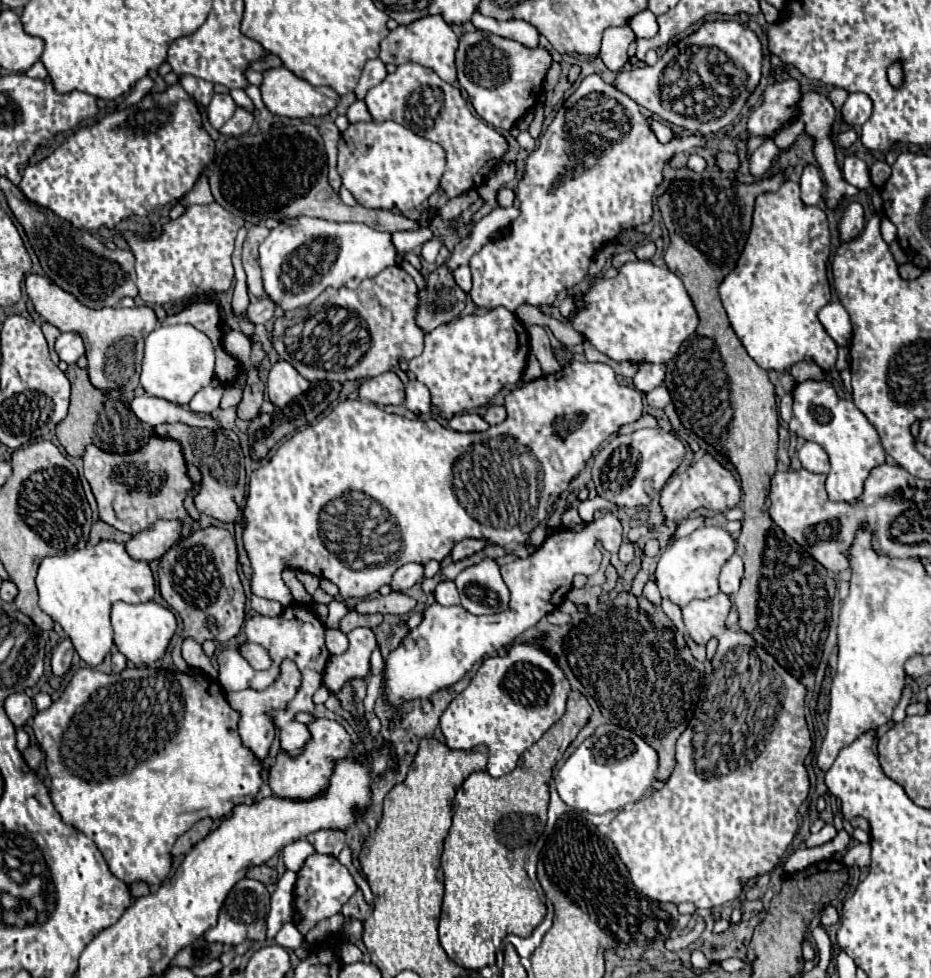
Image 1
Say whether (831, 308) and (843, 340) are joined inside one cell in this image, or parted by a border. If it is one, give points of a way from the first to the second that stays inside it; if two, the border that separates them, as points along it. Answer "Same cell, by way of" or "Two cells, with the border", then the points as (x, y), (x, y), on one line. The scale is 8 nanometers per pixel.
Same cell, by way of (830, 325), (842, 340)

